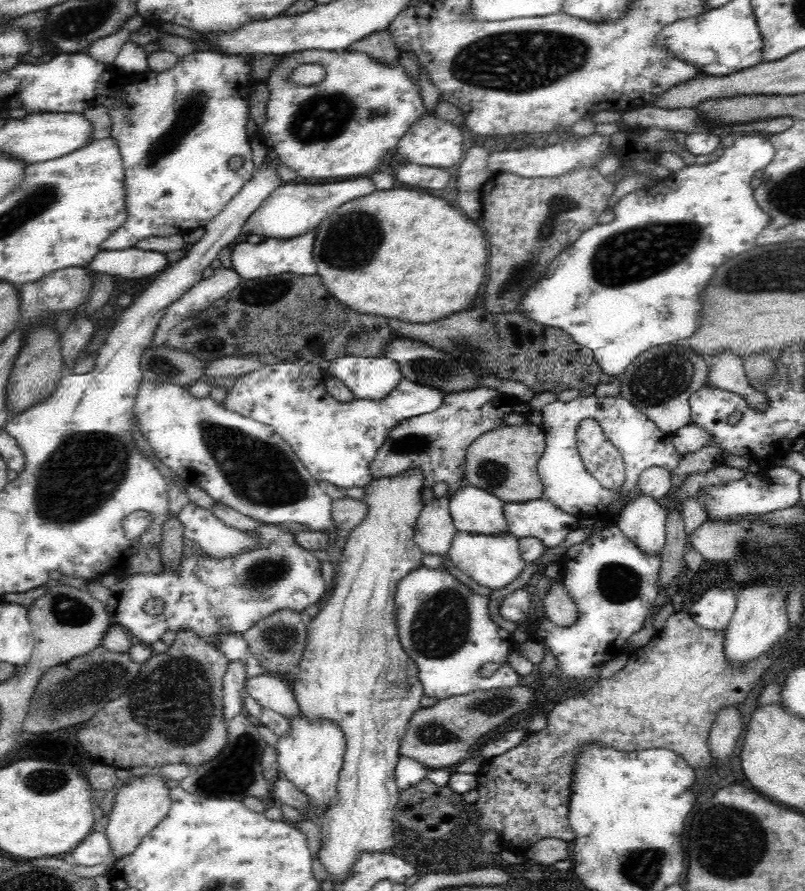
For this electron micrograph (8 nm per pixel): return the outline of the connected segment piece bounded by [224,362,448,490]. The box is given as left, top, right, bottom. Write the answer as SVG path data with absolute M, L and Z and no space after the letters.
M286 362L262 366L260 370L238 376L224 408L270 426L292 446L294 454L318 482L344 490L356 486L366 488L374 480L370 462L398 422L432 414L448 400L444 392L432 386L402 380L382 402L354 400L340 404L326 394L326 378L326 370L314 364Z

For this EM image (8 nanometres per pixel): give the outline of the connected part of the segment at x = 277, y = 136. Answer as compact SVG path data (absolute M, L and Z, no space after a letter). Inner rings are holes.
M306 50L306 52L294 52L288 58L282 56L282 62L276 64L266 80L266 88L268 88L268 110L266 110L266 122L262 126L258 126L258 138L266 144L268 150L274 150L278 154L278 158L282 160L282 164L286 164L292 172L298 174L298 178L350 178L350 176L364 176L368 174L372 168L376 168L388 154L390 148L394 148L400 138L408 132L408 128L418 122L418 118L426 112L426 100L422 98L422 86L414 84L408 76L406 76L406 66L404 64L380 64L374 58L370 58L370 54L364 52L328 52L328 50ZM298 66L320 66L326 70L326 76L322 82L314 84L314 86L304 86L304 84L292 84L290 76Z

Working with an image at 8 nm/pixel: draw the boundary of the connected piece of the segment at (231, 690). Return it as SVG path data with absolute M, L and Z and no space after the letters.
M230 662L228 672L224 676L224 722L228 722L242 714L244 708L244 682L246 682L246 664L244 662Z

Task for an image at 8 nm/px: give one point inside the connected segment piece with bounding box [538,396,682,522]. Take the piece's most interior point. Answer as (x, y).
(569, 486)

